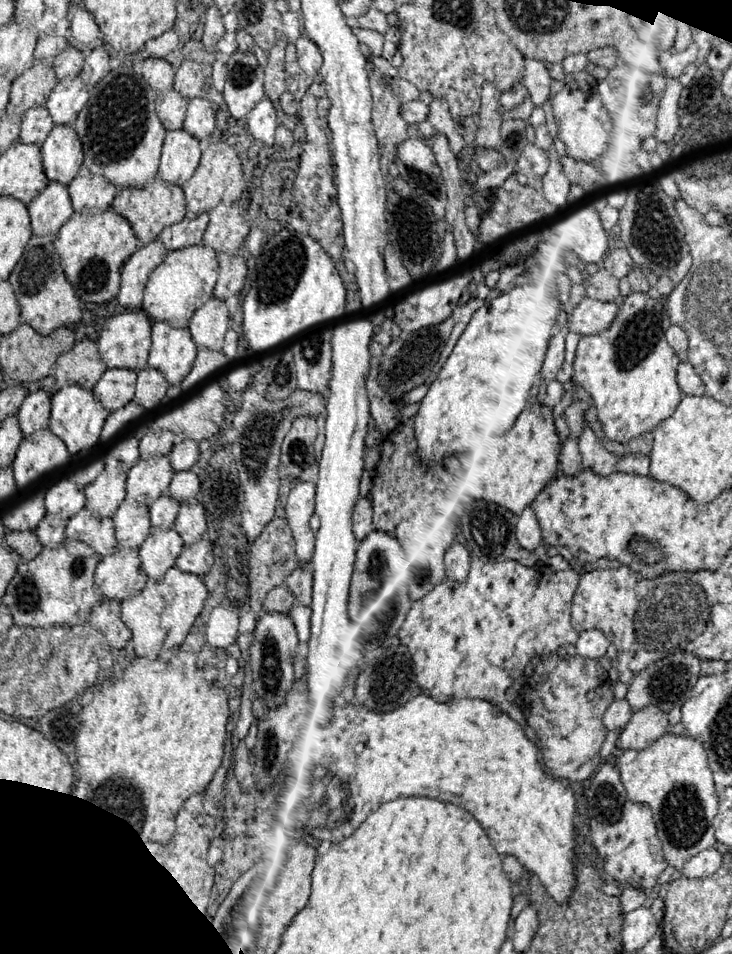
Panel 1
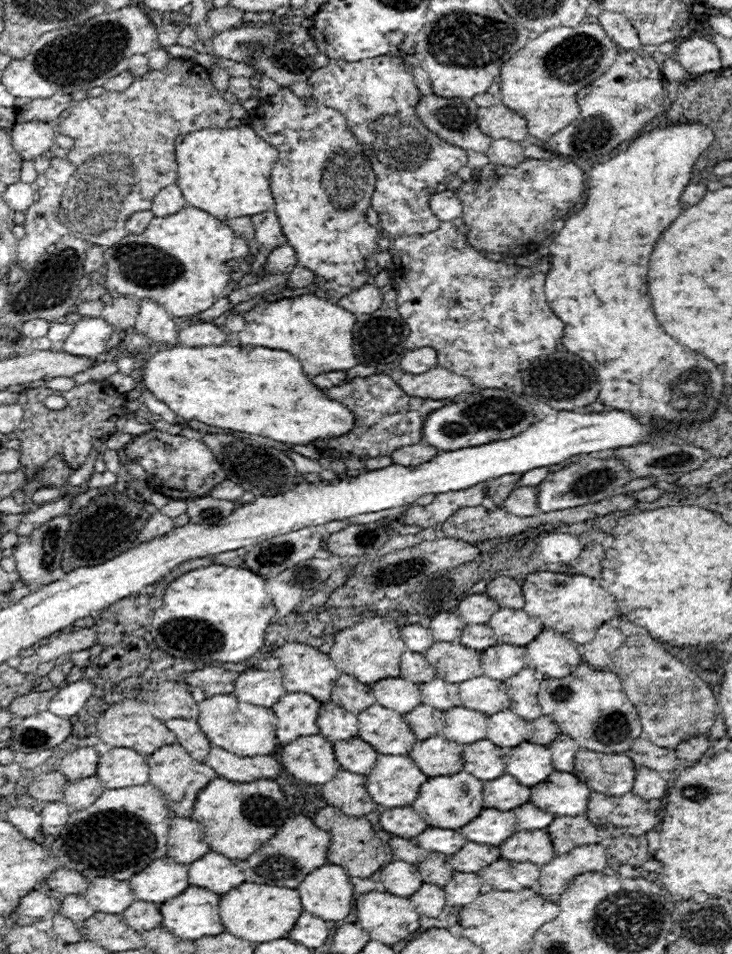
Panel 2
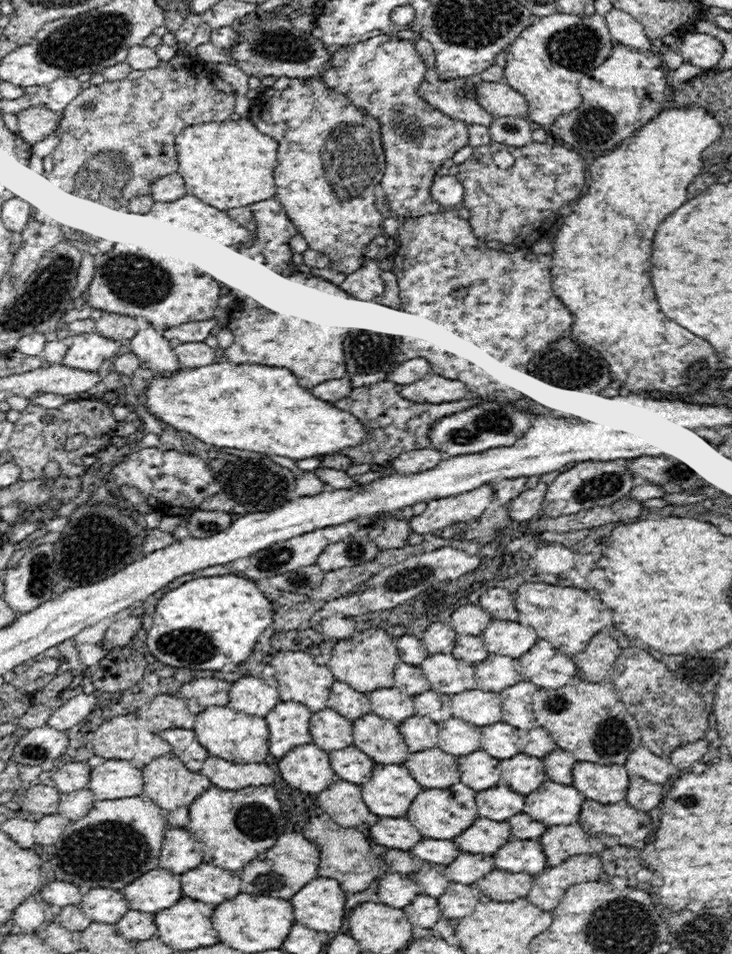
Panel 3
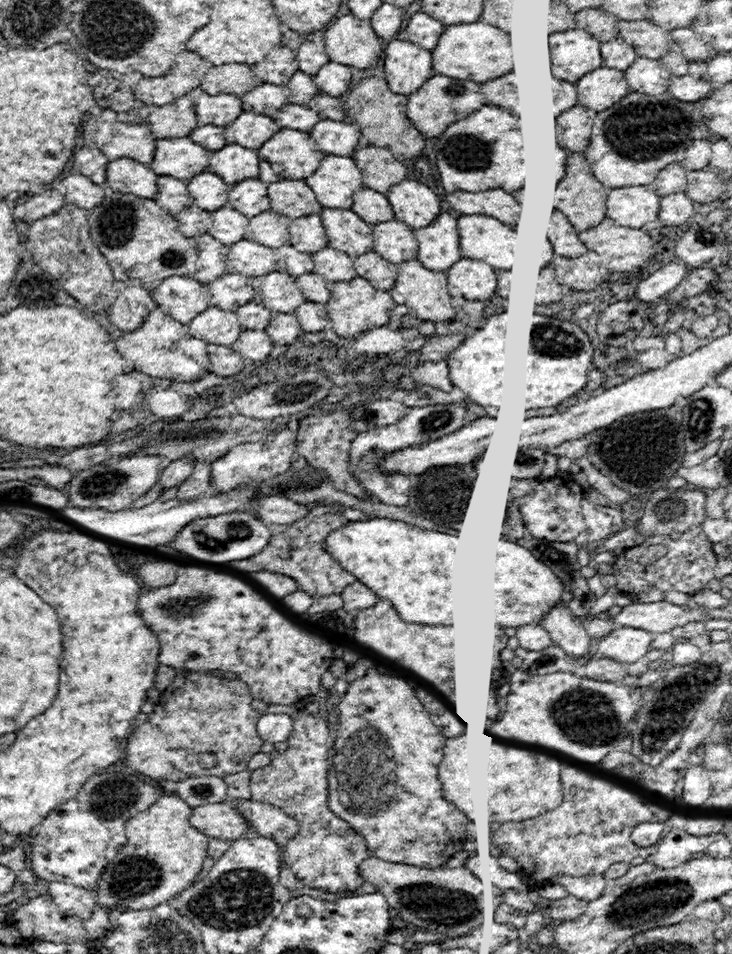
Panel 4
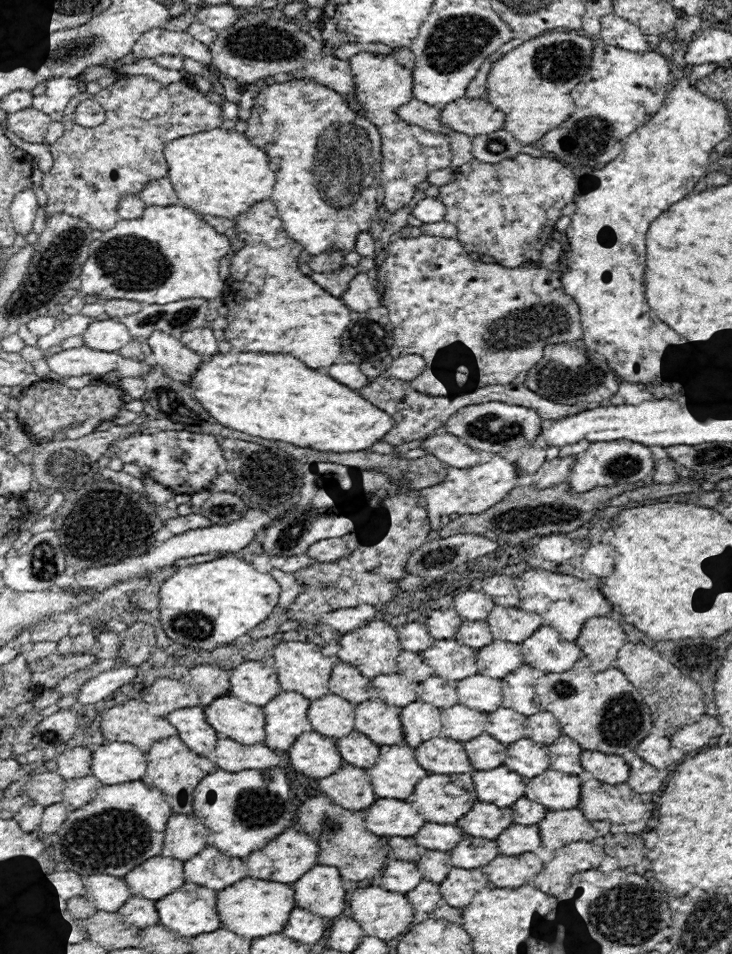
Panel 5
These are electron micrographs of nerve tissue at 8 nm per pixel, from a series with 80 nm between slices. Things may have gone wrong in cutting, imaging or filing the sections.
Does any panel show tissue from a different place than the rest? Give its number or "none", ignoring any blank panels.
none

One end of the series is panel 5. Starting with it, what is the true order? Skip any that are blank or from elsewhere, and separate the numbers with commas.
5, 4, 3, 2, 1

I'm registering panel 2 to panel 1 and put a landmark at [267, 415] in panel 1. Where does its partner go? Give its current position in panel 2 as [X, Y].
[350, 577]

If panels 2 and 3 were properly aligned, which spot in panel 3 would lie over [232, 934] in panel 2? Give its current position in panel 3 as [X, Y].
[227, 946]

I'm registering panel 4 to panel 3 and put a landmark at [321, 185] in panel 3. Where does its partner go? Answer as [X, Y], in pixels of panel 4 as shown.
[395, 745]

